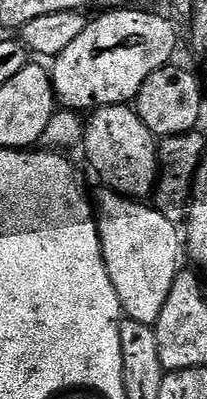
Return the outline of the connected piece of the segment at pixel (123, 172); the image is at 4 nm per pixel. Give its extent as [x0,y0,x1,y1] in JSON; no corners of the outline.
[83,105,158,199]

